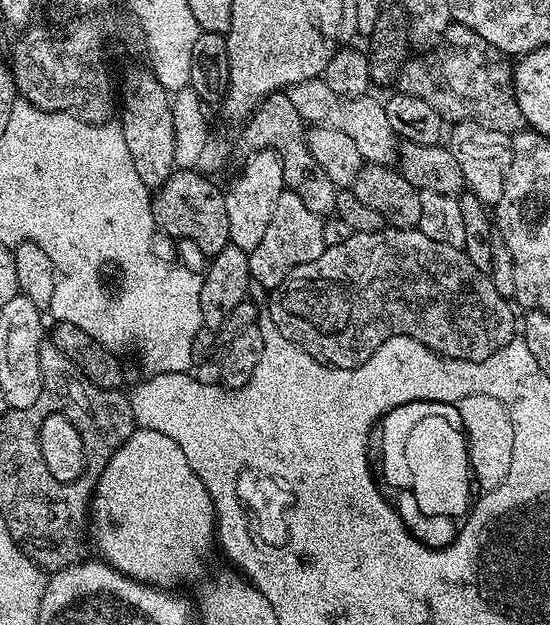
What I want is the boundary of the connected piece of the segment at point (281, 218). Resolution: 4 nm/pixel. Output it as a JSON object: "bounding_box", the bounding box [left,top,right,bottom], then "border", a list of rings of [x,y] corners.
{"bounding_box":[250,189,326,292],"border":[[[283,189],[282,195],[276,200],[276,208],[272,208],[272,220],[268,220],[268,229],[264,231],[264,236],[260,239],[260,244],[252,248],[250,255],[250,277],[255,283],[263,286],[266,292],[275,290],[300,264],[308,264],[316,260],[326,250],[324,237],[321,235],[323,219],[319,215],[308,212],[304,208],[304,200],[293,190]]]}

